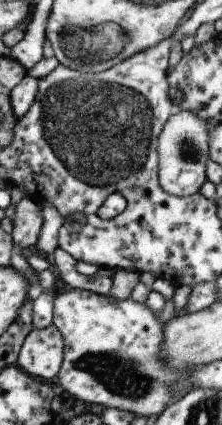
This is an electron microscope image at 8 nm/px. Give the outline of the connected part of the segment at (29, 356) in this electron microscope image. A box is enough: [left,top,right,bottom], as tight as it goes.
[16,324,63,382]

